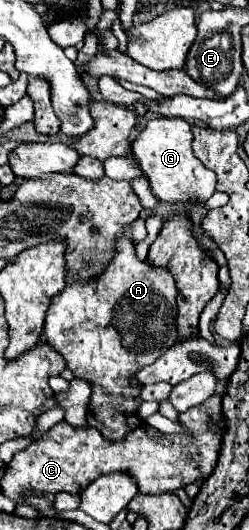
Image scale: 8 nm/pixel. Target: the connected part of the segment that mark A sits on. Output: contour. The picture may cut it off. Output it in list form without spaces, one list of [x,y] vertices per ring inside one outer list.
[[[120,237],[116,241],[116,249],[118,251],[112,263],[102,277],[94,279],[94,283],[66,285],[66,289],[52,299],[44,323],[44,337],[48,345],[64,357],[66,369],[70,369],[74,377],[92,385],[86,421],[88,425],[96,427],[108,441],[122,441],[122,437],[126,437],[142,423],[138,419],[142,385],[136,381],[136,373],[142,367],[154,363],[178,339],[176,285],[172,275],[162,267],[148,267],[144,261],[140,261],[134,253],[134,243],[128,237]]]

